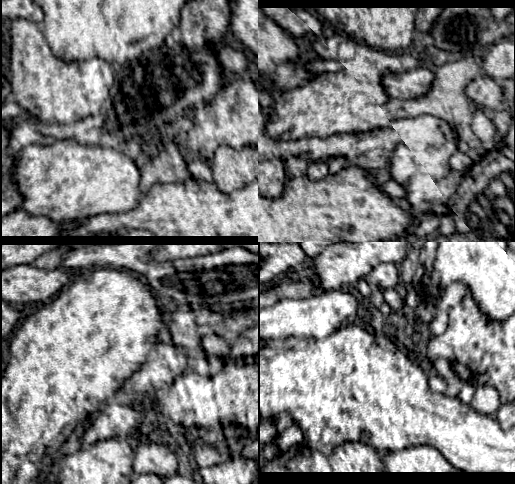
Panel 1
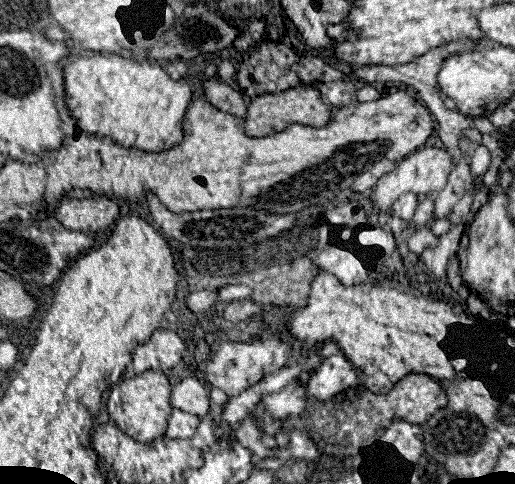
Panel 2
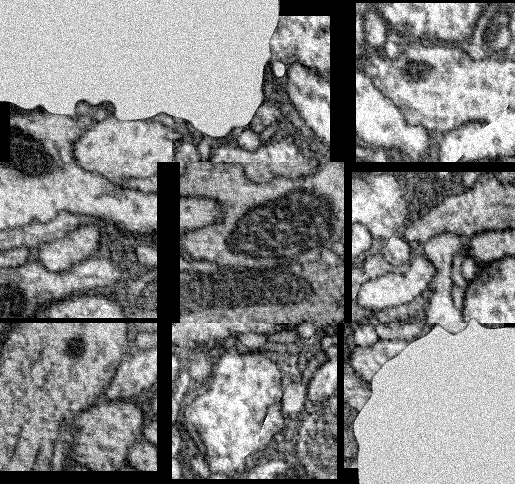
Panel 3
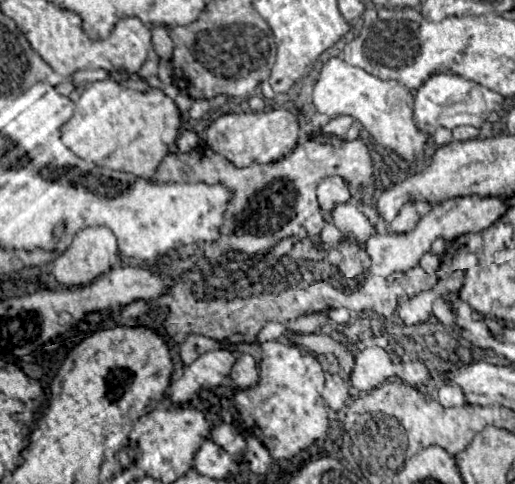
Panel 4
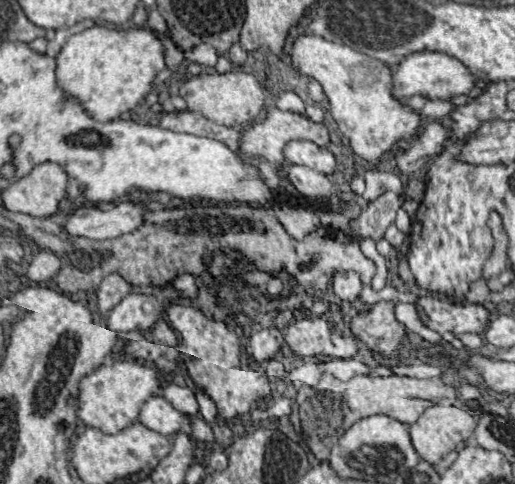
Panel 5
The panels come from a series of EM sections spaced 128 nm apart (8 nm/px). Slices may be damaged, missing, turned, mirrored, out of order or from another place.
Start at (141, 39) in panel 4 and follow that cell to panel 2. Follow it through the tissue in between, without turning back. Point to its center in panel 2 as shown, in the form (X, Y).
(101, 17)

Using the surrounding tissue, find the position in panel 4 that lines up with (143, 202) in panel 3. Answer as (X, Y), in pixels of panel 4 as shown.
(149, 207)

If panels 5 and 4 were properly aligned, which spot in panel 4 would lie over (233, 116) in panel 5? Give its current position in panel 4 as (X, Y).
(262, 157)

